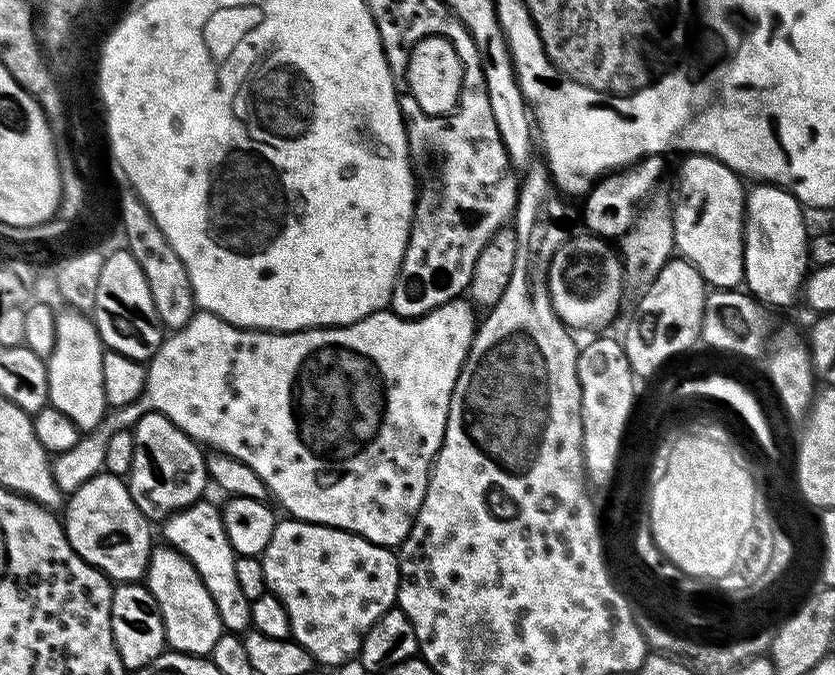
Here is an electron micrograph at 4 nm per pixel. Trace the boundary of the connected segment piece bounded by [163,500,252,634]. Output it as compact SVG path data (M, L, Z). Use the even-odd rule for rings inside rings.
M199 500L190 507L173 515L171 522L165 523L165 540L187 558L198 570L203 584L211 592L215 606L218 607L220 621L225 631L242 634L251 627L252 609L251 601L242 593L238 584L236 558L237 554L231 546L224 526L224 517L221 509L207 500ZM174 523L174 524L172 524Z

